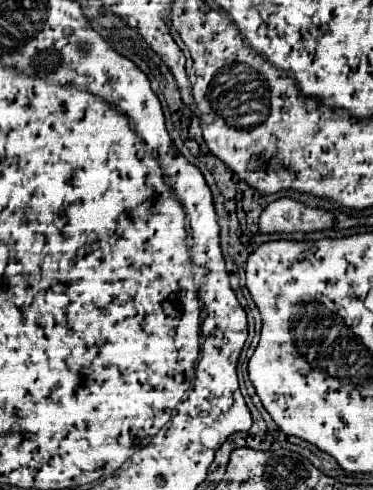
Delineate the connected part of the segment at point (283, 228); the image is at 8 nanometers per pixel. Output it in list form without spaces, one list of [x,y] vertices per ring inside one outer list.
[[[290,197],[272,201],[260,215],[260,233],[312,233],[332,227],[332,211],[308,207]]]

